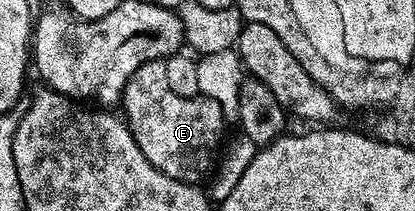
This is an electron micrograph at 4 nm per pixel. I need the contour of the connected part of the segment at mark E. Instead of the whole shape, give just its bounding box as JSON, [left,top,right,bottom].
[123,59,225,184]

